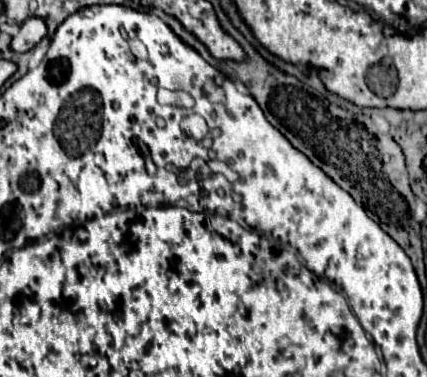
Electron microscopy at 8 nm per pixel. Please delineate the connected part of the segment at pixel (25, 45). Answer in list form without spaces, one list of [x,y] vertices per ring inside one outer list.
[[[30,17],[22,23],[18,35],[12,39],[12,49],[16,53],[24,53],[24,51],[30,51],[44,35],[46,35],[46,23],[44,19],[40,17]]]

